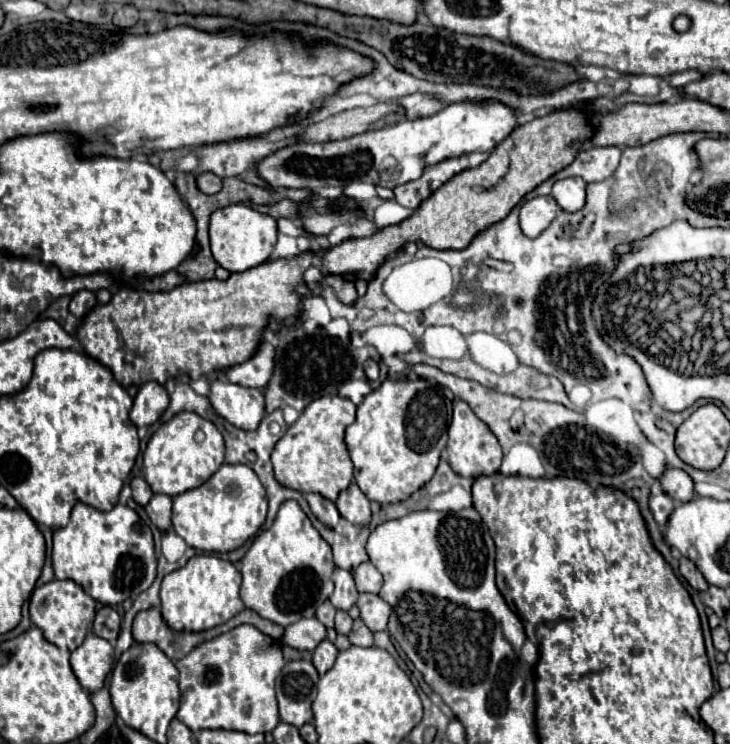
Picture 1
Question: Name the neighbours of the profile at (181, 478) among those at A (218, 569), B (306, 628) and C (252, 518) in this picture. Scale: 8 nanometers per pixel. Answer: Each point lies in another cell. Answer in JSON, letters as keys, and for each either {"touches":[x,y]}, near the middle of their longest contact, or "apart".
{"A":"apart","B":"apart","C":{"touches":[199,485]}}

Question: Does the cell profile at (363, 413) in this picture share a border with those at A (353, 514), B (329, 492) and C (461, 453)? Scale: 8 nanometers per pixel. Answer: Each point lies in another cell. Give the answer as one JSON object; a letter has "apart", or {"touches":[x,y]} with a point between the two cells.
{"A":{"touches":[362,491]},"B":{"touches":[347,447]},"C":{"touches":[447,426]}}

